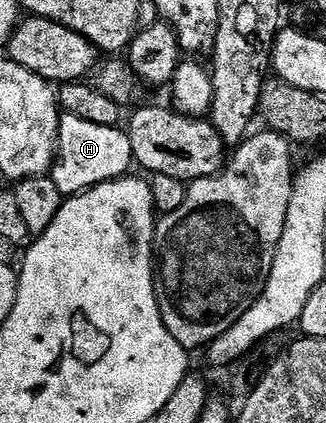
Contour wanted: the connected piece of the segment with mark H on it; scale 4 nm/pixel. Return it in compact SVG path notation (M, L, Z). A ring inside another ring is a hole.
M64 114L60 118L60 133L56 143L56 158L52 162L50 175L54 186L65 196L79 196L80 193L96 188L111 180L129 175L133 167L132 147L127 131L117 126L97 126L83 118Z

